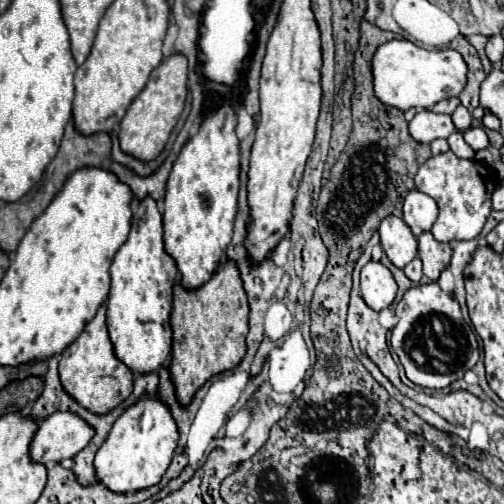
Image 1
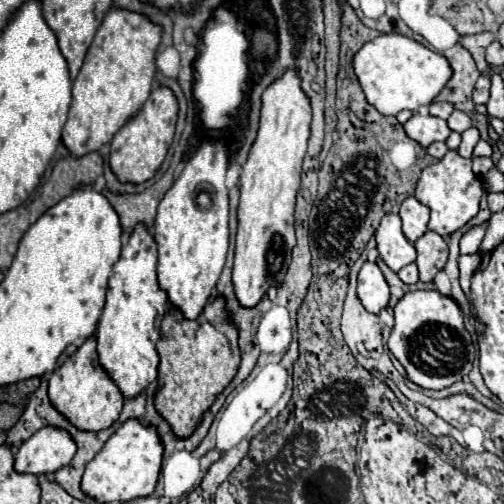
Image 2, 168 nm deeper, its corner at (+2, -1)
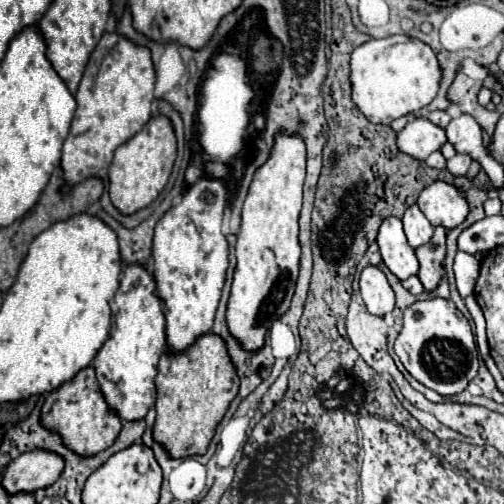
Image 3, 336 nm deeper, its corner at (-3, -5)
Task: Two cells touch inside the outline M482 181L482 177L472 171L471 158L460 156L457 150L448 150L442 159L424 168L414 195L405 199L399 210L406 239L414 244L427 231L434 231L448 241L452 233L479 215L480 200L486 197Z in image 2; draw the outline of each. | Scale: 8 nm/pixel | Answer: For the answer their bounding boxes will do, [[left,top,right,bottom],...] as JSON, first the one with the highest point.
[[413,150,486,241],[399,196,430,244]]

